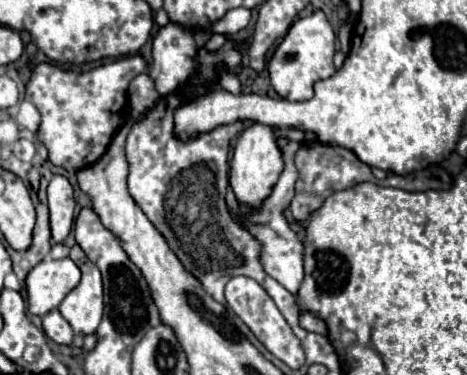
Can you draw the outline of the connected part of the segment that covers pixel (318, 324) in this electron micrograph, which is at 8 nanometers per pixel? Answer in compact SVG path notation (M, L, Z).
M301 312L299 314L299 324L309 330L309 332L317 332L317 334L323 334L323 336L329 336L329 330L327 330L327 324L313 312Z

